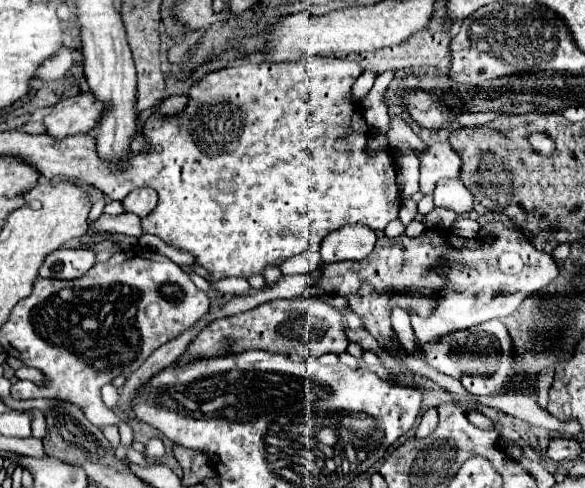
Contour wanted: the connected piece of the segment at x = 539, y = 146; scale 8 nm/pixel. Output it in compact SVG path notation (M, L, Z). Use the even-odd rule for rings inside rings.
M533 133L533 135L529 137L529 143L531 143L537 151L541 151L541 153L545 153L545 155L553 153L553 149L555 149L555 143L553 143L547 135L541 135L541 133Z

